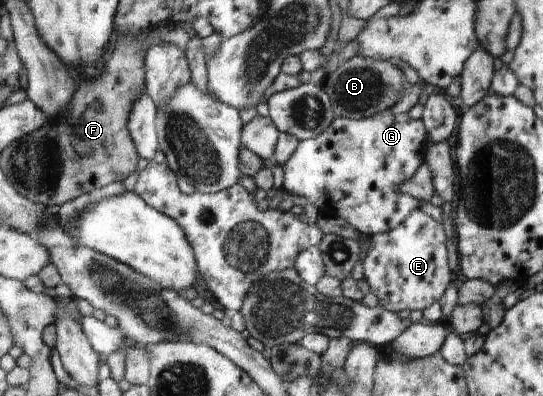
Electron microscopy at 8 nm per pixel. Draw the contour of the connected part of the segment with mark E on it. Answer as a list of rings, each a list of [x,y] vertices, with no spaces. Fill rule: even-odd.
[[[415,209],[395,230],[372,236],[369,242],[368,253],[360,269],[370,286],[370,292],[377,296],[381,307],[394,313],[423,310],[443,296],[453,272],[447,262],[441,222]]]

